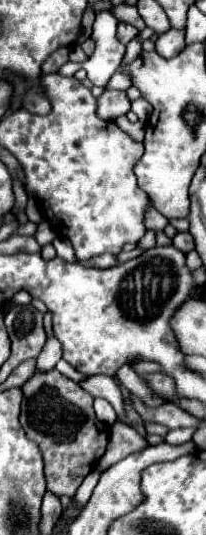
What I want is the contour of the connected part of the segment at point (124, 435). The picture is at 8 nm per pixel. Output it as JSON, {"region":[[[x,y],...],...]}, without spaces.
{"region":[[[116,420],[116,422],[110,426],[108,448],[106,448],[104,456],[98,460],[98,464],[96,464],[94,470],[104,472],[104,470],[108,470],[112,464],[124,460],[128,454],[138,452],[138,450],[144,450],[144,448],[148,448],[146,438],[140,436],[132,426]]]}

